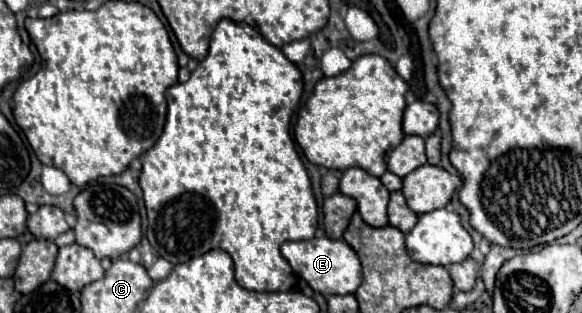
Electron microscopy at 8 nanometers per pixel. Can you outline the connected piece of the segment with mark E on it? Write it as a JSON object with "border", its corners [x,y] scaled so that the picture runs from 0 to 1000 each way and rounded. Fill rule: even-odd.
{"border":[[[534,760],[521,773],[490,773],[483,786],[486,818],[497,831],[500,856],[531,901],[541,933],[552,939],[607,939],[620,901],[620,831],[613,805],[589,767],[569,760]]]}

